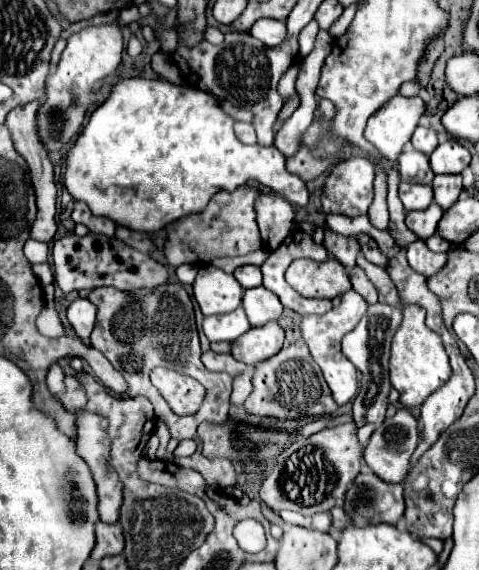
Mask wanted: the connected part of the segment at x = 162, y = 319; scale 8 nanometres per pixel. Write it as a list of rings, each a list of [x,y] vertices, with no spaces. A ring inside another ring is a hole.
[[[164,283],[158,289],[134,293],[124,293],[112,287],[98,287],[90,293],[88,299],[98,307],[98,319],[90,335],[90,345],[98,349],[114,365],[114,369],[122,373],[122,377],[130,385],[130,397],[142,395],[150,399],[156,415],[166,421],[174,439],[192,439],[196,435],[198,421],[204,421],[206,417],[220,417],[220,423],[228,419],[232,377],[226,373],[212,373],[200,361],[202,351],[192,301],[180,283]],[[158,365],[190,375],[206,387],[206,397],[196,415],[172,415],[168,403],[150,383],[150,371]]]

